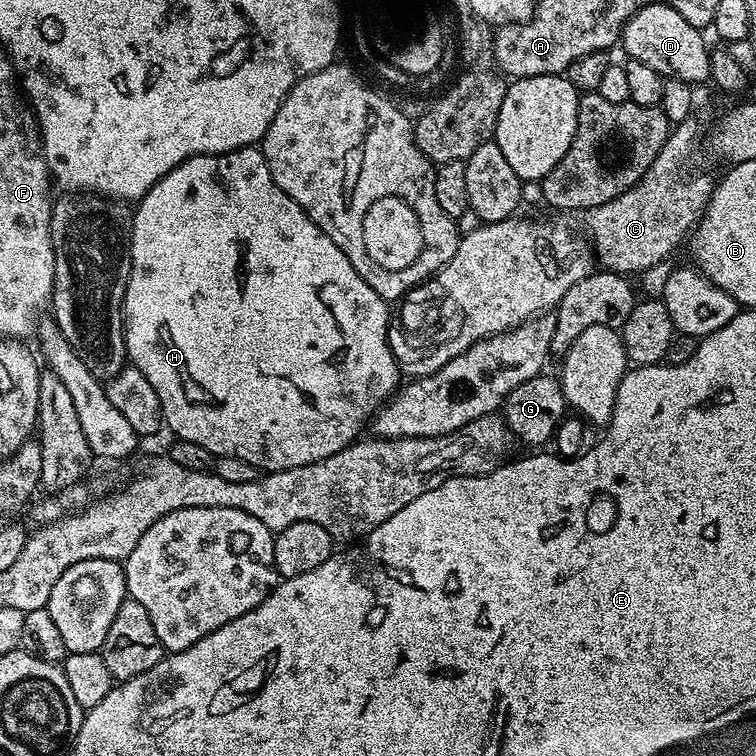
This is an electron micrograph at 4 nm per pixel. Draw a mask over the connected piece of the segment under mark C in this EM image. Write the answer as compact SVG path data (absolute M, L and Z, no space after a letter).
M689 118L671 129L668 141L640 183L618 198L583 213L587 239L594 245L595 259L609 272L644 272L660 264L680 243L691 237L712 201L714 180L706 173L684 176L684 160L688 160L702 144L702 132Z

